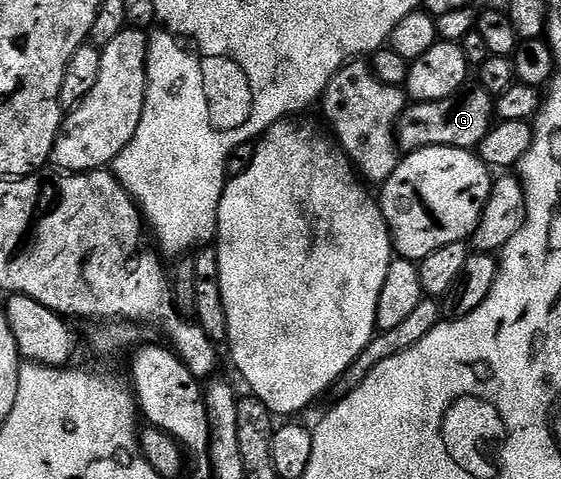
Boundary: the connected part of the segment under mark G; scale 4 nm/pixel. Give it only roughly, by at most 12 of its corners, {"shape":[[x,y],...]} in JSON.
{"shape":[[467,86],[411,103],[399,153],[477,149],[496,123],[494,101]]}

